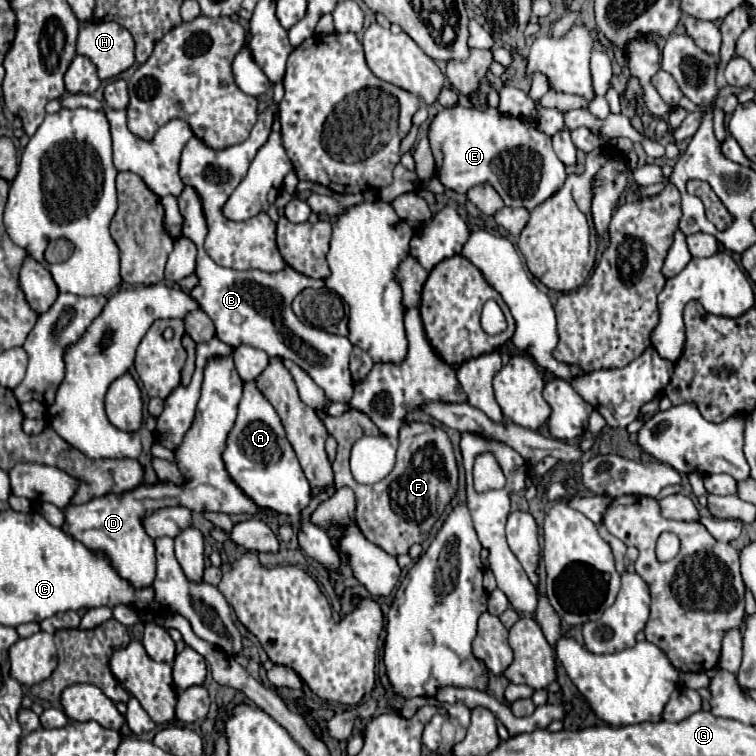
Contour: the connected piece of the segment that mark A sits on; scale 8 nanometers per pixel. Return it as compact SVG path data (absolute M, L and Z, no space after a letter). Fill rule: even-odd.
M256 382L244 384L244 394L238 406L238 418L226 438L222 452L224 468L234 484L242 488L258 506L270 508L280 516L300 518L302 510L310 504L310 486L300 468L294 448L290 446L282 420L266 396L258 390ZM264 466L264 468L258 468Z

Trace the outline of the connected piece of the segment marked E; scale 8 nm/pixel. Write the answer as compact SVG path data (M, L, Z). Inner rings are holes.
M464 106L444 108L432 120L428 136L430 136L430 146L436 158L436 174L440 182L454 192L468 192L476 184L490 184L500 194L506 206L534 210L544 200L554 196L566 180L566 168L554 154L552 138L544 134L536 126L536 122L504 116L496 108L486 108L486 110L464 108Z

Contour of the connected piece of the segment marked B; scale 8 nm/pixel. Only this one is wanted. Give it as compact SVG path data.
M186 186L178 196L178 208L184 220L182 236L190 238L198 248L196 258L196 276L198 286L190 290L190 296L198 302L198 306L210 316L216 326L216 336L238 348L240 344L248 344L252 348L264 350L272 358L288 358L296 362L310 378L328 392L328 400L332 402L348 402L352 396L352 376L348 370L348 356L352 352L352 344L348 338L334 336L322 332L314 326L304 326L292 312L292 300L308 286L324 286L324 280L314 280L286 266L280 272L262 272L262 270L232 270L218 266L204 250L206 236L206 218L202 212L202 204L192 186Z

